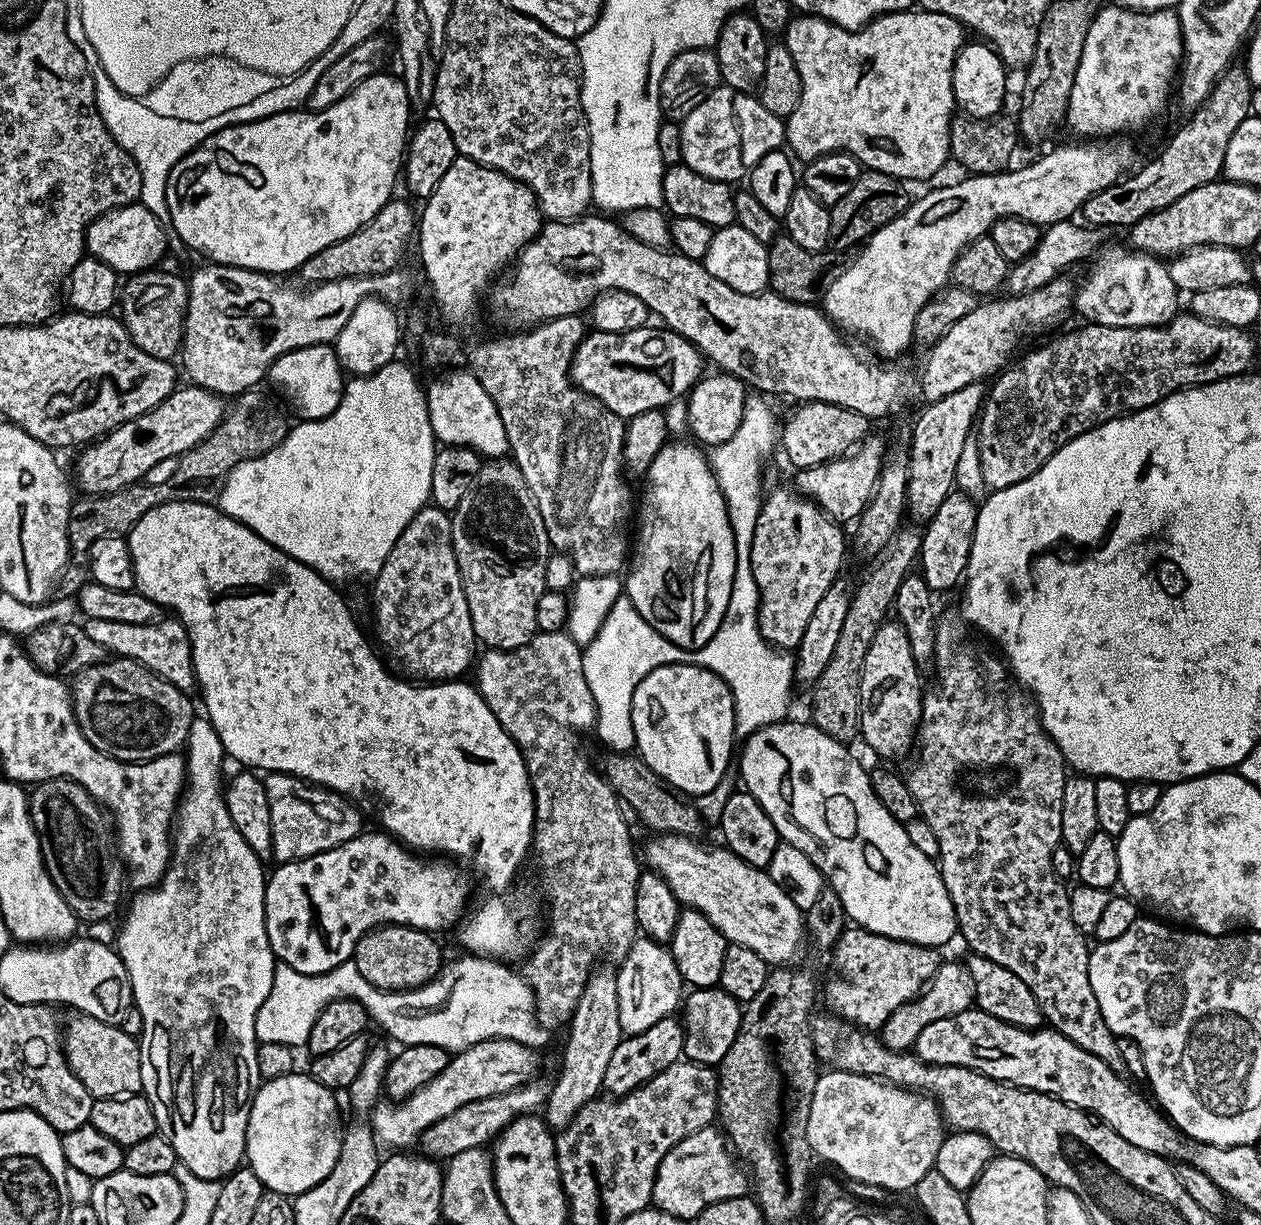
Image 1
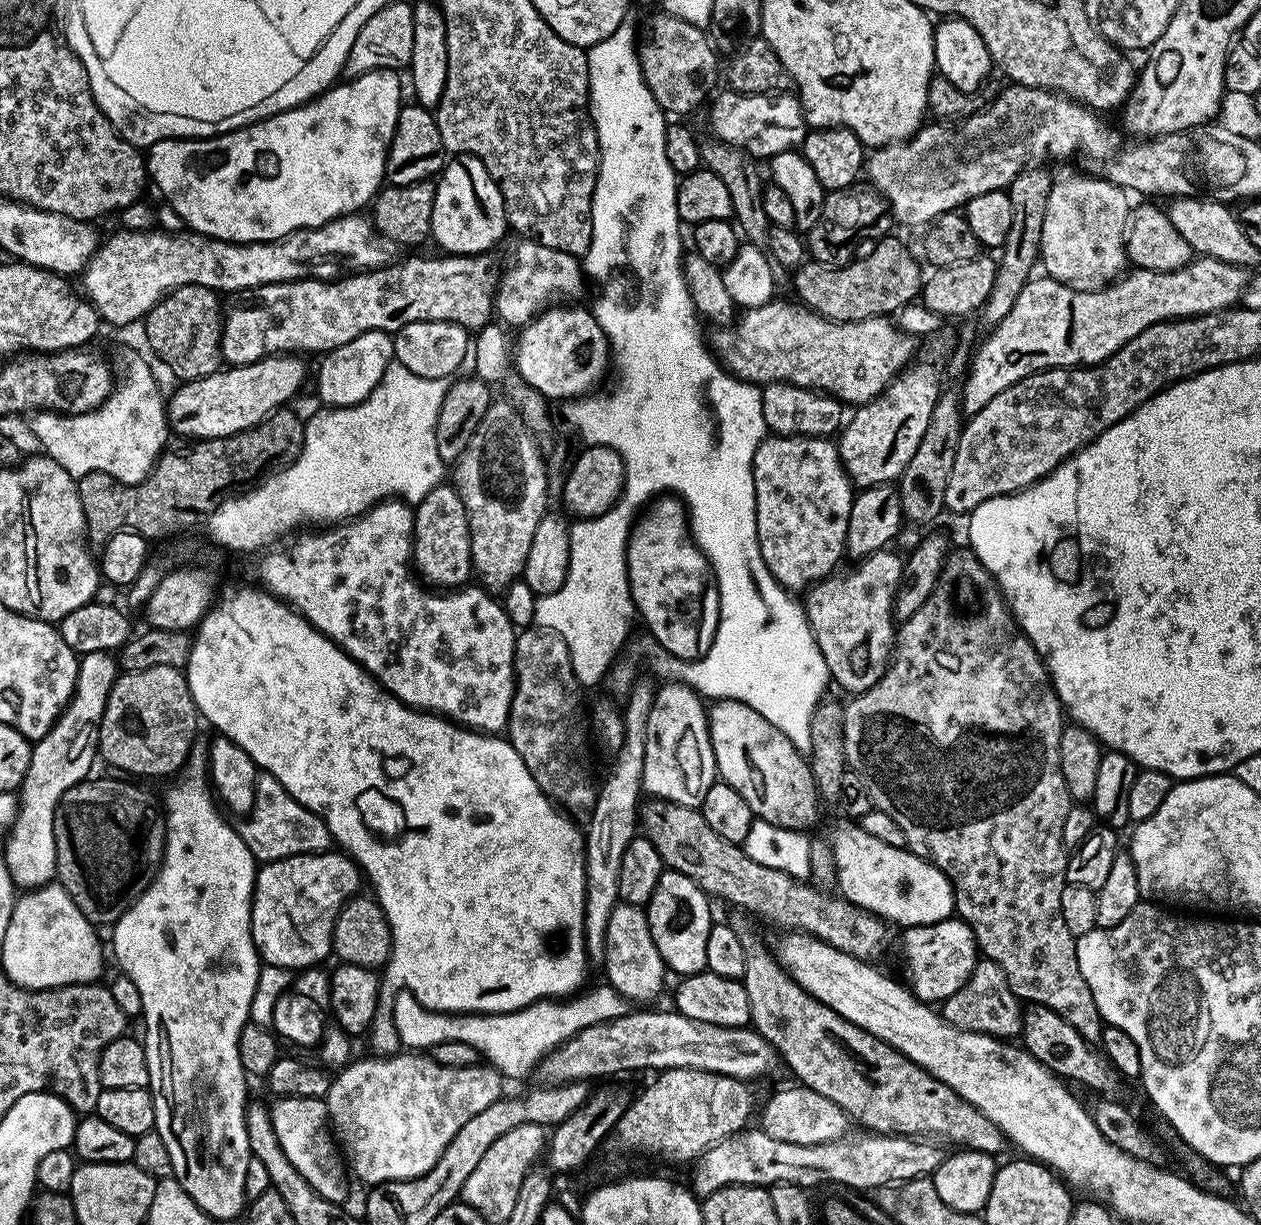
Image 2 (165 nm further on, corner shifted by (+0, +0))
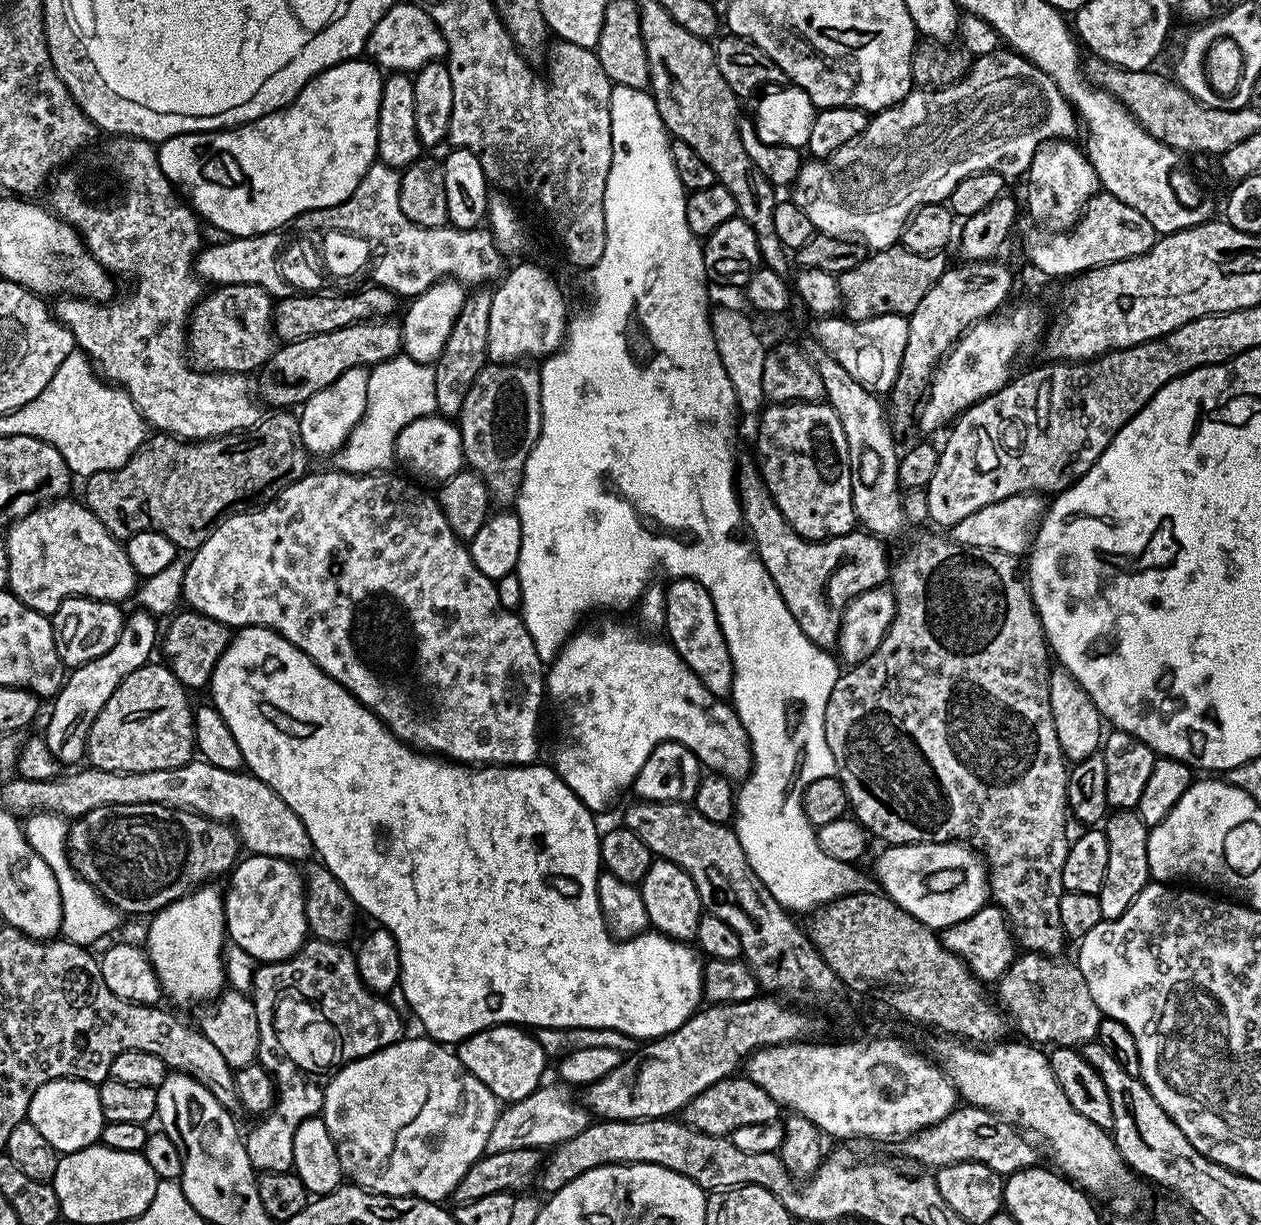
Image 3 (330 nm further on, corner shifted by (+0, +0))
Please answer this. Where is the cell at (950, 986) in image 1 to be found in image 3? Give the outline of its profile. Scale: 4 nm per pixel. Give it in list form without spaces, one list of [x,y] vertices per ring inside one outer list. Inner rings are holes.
[[[1025,951],[1017,955],[1016,961],[1002,974],[1002,978],[995,985],[994,996],[999,1007],[1006,1013],[1009,1021],[1021,1032],[1025,1041],[1036,1046],[1059,1046],[1062,1048],[1076,1048],[1091,1044],[1096,1040],[1098,1026],[1102,1013],[1098,1002],[1094,1002],[1090,994],[1090,986],[1086,986],[1086,978],[1082,978],[1079,963],[1072,964],[1065,958],[1042,956],[1038,952]]]

